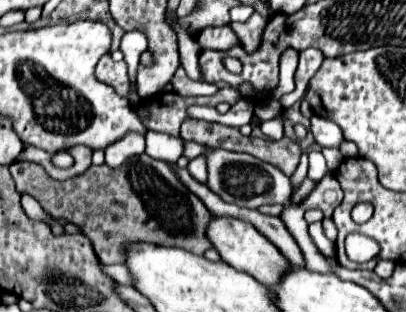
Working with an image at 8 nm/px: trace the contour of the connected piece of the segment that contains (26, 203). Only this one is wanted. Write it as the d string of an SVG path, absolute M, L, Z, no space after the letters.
M23 194L21 196L21 205L27 216L31 219L44 223L46 223L49 219L53 219L43 210L38 201L28 194Z

